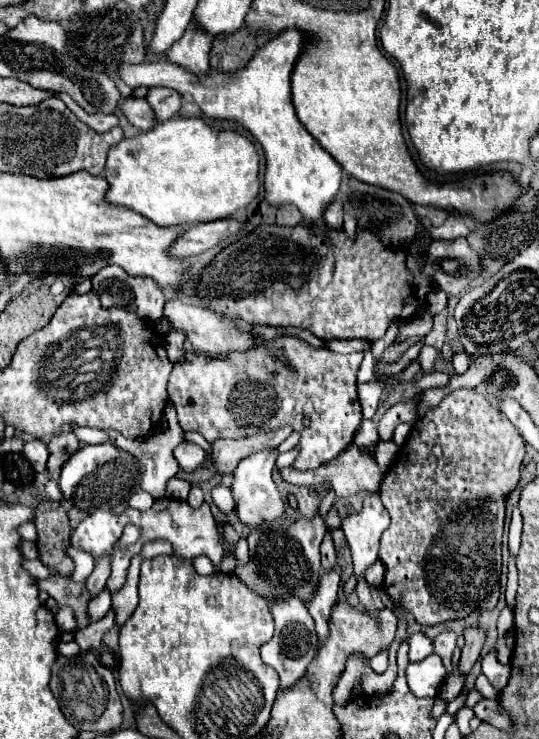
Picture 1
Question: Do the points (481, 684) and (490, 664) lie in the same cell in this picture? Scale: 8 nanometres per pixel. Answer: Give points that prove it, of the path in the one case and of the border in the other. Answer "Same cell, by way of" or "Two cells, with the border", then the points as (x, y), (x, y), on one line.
Two cells, with the border (484, 674), (488, 678), (488, 681), (490, 681), (490, 683), (492, 684), (492, 687), (494, 687), (494, 689), (499, 690)

